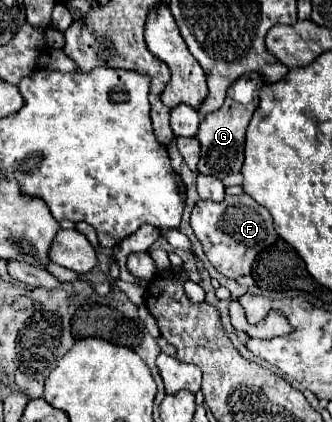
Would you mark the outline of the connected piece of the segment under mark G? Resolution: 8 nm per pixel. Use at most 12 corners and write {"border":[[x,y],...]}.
{"border":[[241,76],[198,129],[202,175],[240,173],[262,87]]}

